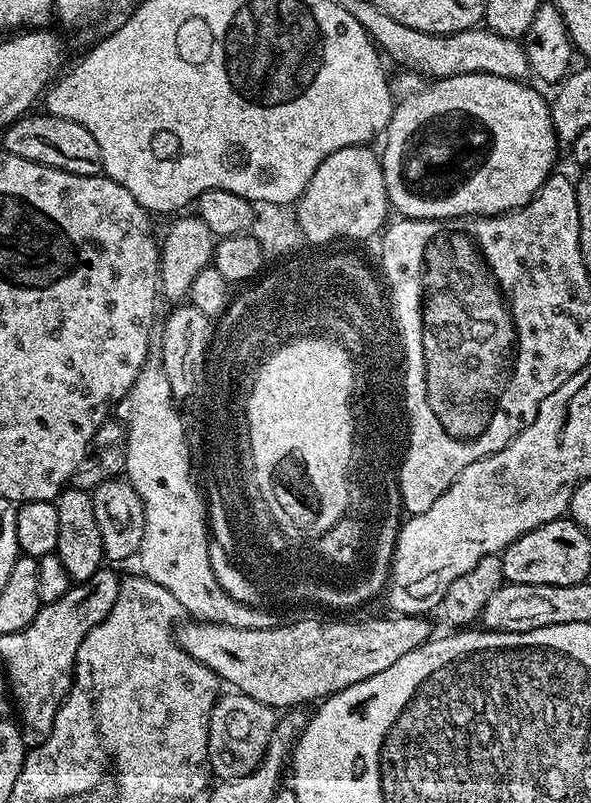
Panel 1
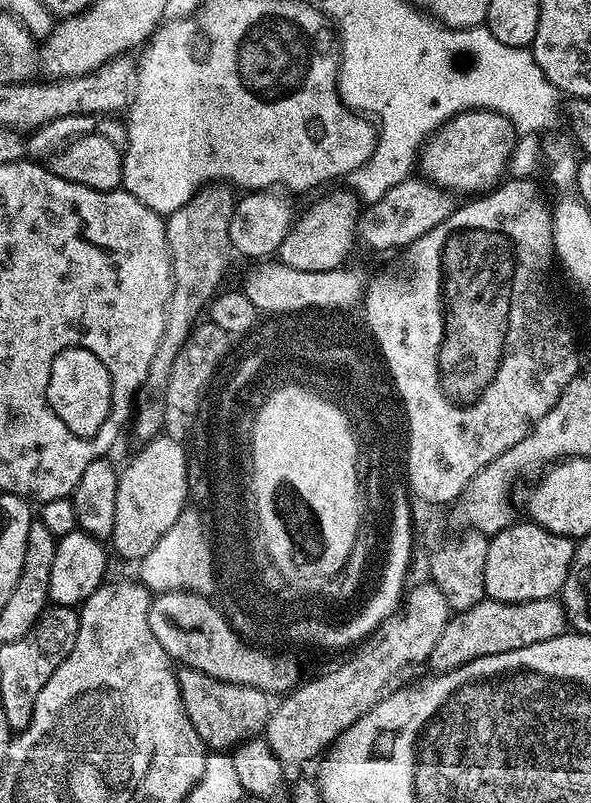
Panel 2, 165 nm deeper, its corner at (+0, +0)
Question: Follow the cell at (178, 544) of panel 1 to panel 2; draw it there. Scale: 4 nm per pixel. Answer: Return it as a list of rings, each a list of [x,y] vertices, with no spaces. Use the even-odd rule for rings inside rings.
[[[181,513],[180,517],[168,530],[158,538],[158,543],[150,554],[139,561],[139,583],[149,593],[161,592],[193,592],[199,596],[211,597],[216,591],[215,574],[212,566],[211,552],[200,536],[200,525],[196,516]]]

